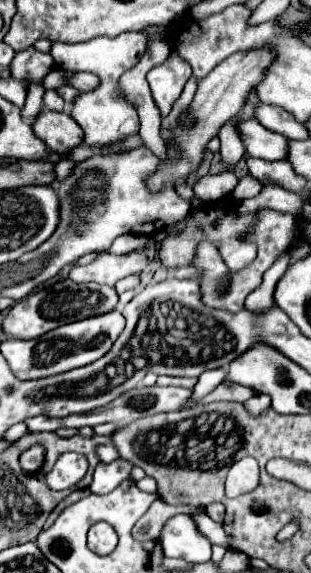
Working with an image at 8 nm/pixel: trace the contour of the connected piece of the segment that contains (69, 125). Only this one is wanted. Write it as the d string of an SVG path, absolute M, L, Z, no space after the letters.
M40 111L32 123L32 131L56 153L66 153L70 147L82 143L82 129L68 113Z

